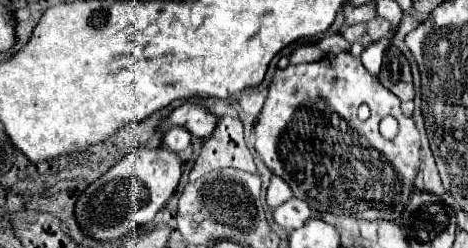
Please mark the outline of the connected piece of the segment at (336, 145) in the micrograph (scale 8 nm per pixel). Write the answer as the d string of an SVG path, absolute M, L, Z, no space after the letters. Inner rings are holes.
M330 53L330 55L324 55L322 61L316 61L316 63L292 65L292 99L290 99L290 91L284 91L284 93L282 93L282 91L274 91L274 99L266 99L266 103L264 103L264 107L262 107L262 111L260 111L260 115L258 115L258 121L256 121L254 131L256 131L256 145L254 145L254 149L258 151L258 155L262 157L262 161L266 163L266 167L268 167L274 175L282 177L282 179L290 185L290 189L294 191L294 197L306 201L306 203L308 203L314 211L318 211L318 213L324 213L324 211L326 211L326 213L350 215L350 217L366 219L366 221L382 221L382 219L392 219L392 221L396 221L396 219L402 215L402 209L406 207L406 201L410 201L412 181L414 181L416 171L418 171L418 165L420 165L420 137L418 137L418 129L416 129L412 117L402 115L402 111L400 111L400 99L398 99L394 93L390 93L388 89L384 89L378 81L374 81L374 79L366 73L362 61L356 59L356 57L352 57L350 53L338 53L338 55ZM360 103L366 103L366 105L370 105L370 109L372 109L372 117L366 119L366 121L360 121L358 115L356 115ZM384 115L394 115L394 117L398 119L400 131L398 131L398 135L396 135L394 139L384 139L384 137L380 135L380 131L378 131L378 123L380 123L380 119L382 119Z

